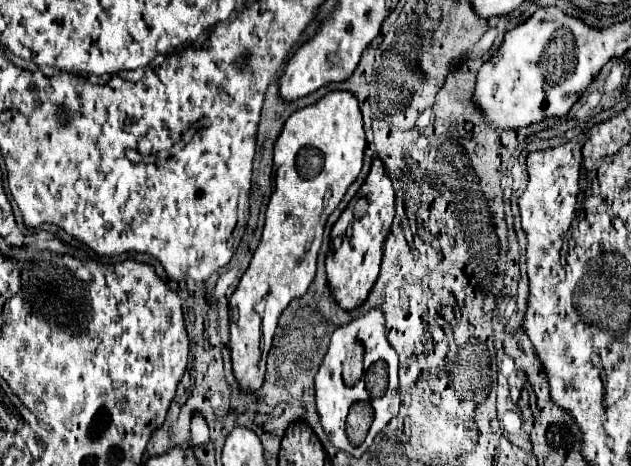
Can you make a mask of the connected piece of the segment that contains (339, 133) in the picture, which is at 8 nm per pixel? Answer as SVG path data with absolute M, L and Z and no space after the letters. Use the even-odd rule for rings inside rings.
M327 92L317 104L311 104L311 106L305 106L293 112L281 136L277 138L275 158L273 158L275 160L273 194L271 194L271 200L265 212L265 228L263 228L261 244L253 252L249 268L245 270L239 286L229 298L229 350L231 350L231 366L233 366L235 380L239 384L239 390L251 390L251 392L259 390L263 384L263 374L265 374L265 370L259 370L257 366L261 360L261 350L259 350L261 316L253 310L253 304L267 296L267 312L265 312L263 322L267 324L267 348L269 348L281 312L287 308L287 304L293 298L303 296L315 278L317 252L319 252L321 238L323 238L323 226L329 214L335 210L335 206L345 196L347 188L357 180L361 166L363 166L363 150L365 150L363 118L361 118L359 102L351 92ZM327 192L331 192L329 202L325 202Z

